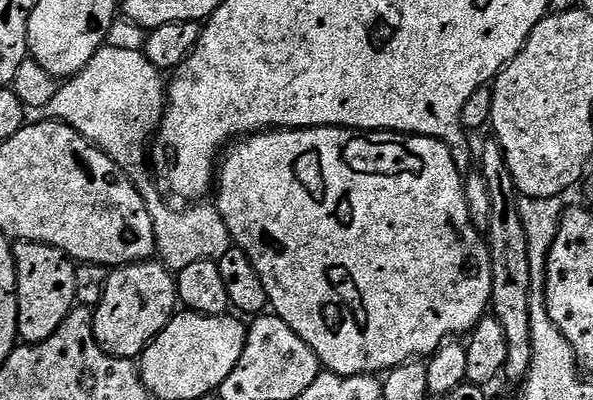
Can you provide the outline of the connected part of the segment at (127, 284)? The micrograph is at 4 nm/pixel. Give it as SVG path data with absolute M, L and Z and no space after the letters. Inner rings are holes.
M159 261L130 263L109 274L102 301L94 308L92 328L101 349L116 359L131 359L144 354L149 343L178 311L176 280Z

